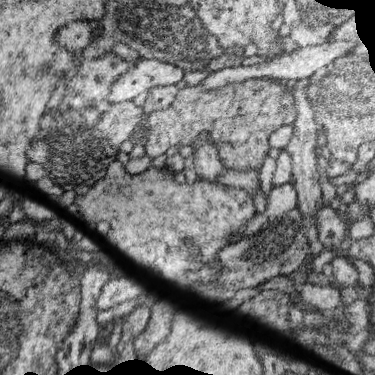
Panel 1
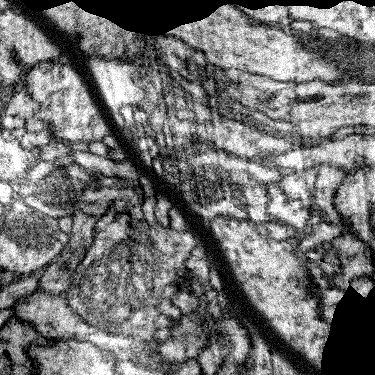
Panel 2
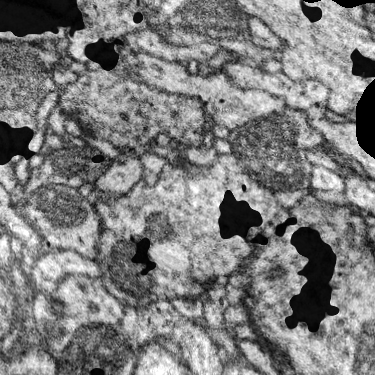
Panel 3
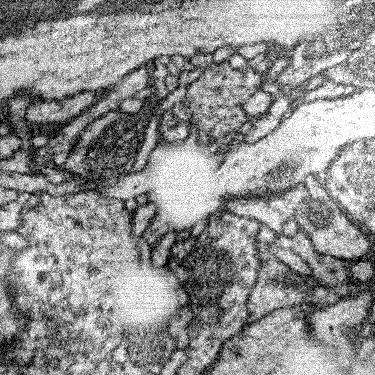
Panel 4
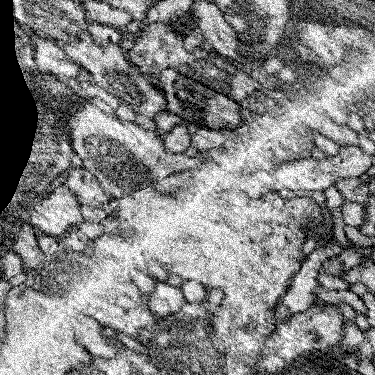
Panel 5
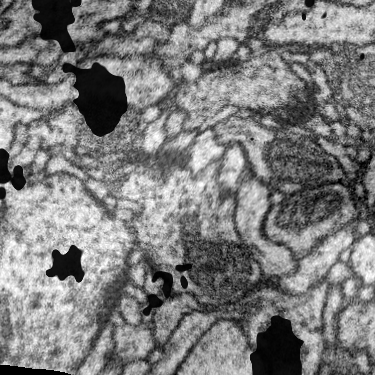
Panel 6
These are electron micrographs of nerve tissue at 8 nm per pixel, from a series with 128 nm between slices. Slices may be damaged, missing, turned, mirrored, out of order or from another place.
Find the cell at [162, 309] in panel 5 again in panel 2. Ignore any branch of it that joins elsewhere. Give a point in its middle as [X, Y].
[182, 299]

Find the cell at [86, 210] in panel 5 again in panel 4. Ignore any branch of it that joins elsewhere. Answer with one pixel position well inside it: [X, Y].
[328, 273]

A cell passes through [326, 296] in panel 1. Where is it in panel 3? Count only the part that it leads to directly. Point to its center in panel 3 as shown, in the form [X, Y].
[50, 267]

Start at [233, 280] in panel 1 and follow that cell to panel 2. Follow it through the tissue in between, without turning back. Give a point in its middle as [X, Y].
[28, 241]

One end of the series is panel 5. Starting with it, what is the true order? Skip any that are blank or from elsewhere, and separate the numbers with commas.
5, 4, 2, 6, 3, 1

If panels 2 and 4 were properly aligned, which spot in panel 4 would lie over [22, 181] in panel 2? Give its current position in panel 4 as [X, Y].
[302, 160]

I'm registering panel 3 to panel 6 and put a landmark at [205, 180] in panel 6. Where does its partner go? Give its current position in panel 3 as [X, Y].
[153, 190]

